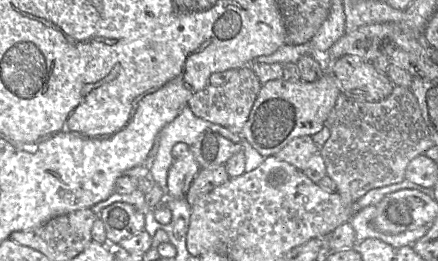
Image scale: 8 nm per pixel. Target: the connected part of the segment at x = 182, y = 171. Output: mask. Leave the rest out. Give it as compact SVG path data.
M190 149L186 155L174 159L168 171L167 198L178 199L186 197L190 184L200 170L201 168Z

